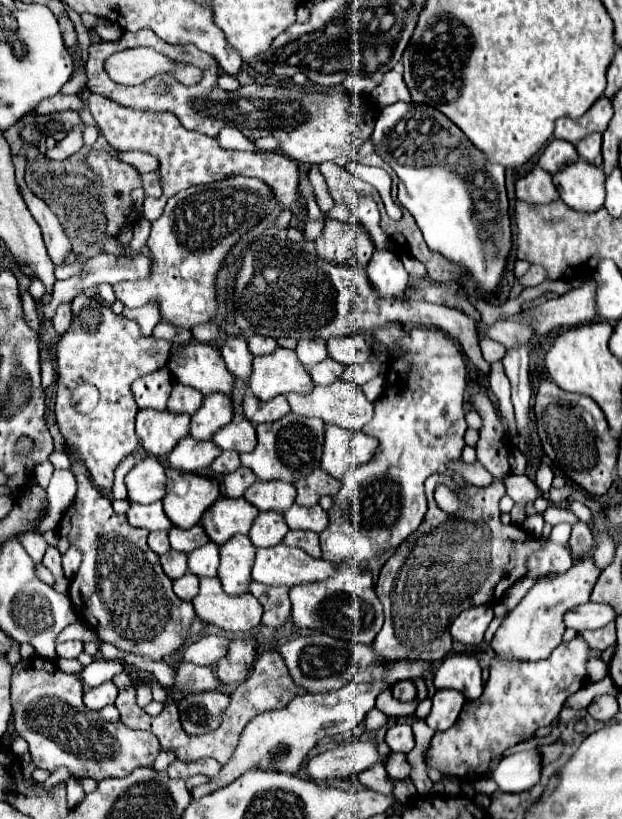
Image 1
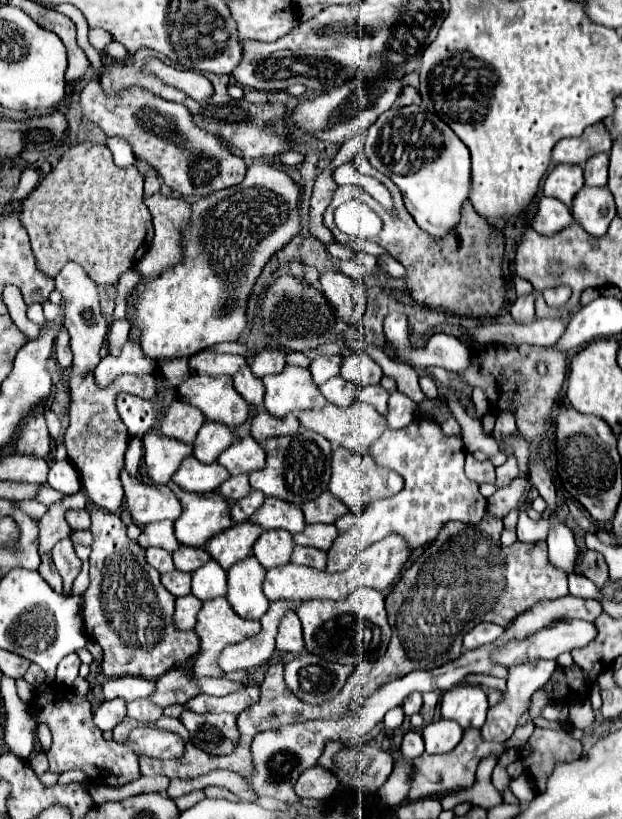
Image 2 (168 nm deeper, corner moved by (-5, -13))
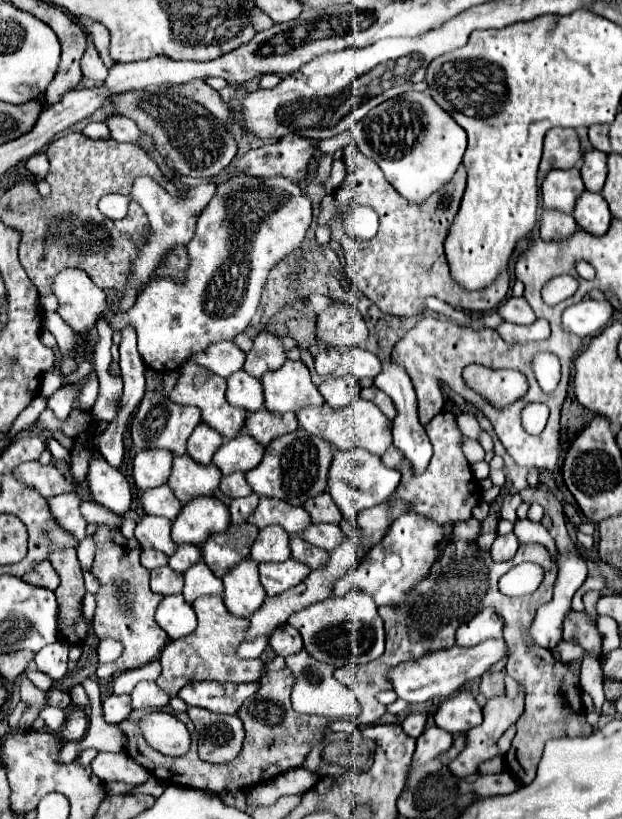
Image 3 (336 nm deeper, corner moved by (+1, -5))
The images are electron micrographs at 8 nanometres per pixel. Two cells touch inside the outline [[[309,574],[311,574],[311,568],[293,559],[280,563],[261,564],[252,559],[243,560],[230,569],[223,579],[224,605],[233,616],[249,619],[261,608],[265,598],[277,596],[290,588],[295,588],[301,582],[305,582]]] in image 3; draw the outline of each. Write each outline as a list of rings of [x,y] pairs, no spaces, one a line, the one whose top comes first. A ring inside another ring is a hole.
[[[252,559],[243,560],[230,569],[223,585],[224,605],[233,616],[251,618],[267,598],[260,583],[258,563]]]
[[[293,559],[280,563],[258,564],[259,579],[267,597],[277,596],[305,582],[311,568]]]

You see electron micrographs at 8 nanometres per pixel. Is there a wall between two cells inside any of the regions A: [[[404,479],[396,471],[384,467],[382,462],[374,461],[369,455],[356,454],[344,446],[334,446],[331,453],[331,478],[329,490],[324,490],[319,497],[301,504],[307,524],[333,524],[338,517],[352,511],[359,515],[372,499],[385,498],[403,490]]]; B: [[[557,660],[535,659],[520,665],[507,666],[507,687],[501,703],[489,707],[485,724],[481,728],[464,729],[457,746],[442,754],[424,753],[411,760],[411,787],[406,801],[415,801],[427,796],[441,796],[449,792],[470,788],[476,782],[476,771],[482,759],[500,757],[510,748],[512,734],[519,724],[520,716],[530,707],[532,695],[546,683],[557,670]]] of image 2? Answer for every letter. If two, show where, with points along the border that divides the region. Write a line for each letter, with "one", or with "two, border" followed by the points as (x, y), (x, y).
A: two, border (328, 491), (337, 497), (349, 510)
B: two, border (481, 728), (481, 735), (485, 739), (506, 740), (508, 742)

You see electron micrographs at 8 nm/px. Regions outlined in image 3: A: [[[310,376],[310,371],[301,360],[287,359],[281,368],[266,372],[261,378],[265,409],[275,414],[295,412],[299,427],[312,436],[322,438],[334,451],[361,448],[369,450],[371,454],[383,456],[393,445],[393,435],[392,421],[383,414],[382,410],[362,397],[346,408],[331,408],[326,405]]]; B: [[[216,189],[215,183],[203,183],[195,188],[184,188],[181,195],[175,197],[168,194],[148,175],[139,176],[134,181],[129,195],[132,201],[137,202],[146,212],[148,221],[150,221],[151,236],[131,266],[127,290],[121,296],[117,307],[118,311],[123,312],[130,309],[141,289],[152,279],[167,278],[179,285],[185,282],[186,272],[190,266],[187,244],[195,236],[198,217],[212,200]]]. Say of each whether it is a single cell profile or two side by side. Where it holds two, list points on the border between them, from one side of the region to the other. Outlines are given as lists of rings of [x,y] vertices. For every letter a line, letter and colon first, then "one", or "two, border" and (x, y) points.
A: two, border (324, 403), (302, 407), (297, 413)
B: two, border (186, 245), (177, 244), (172, 247), (160, 259), (152, 274), (152, 278)

